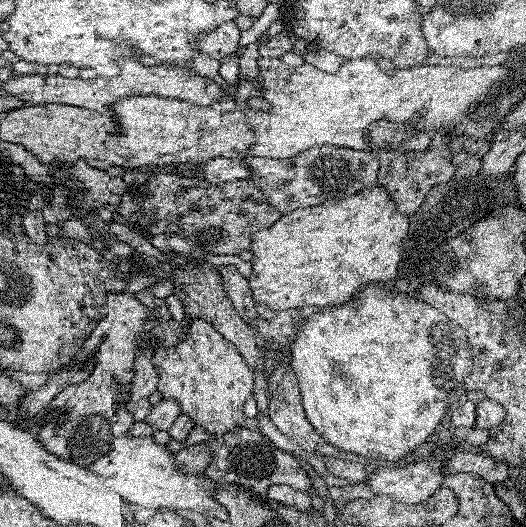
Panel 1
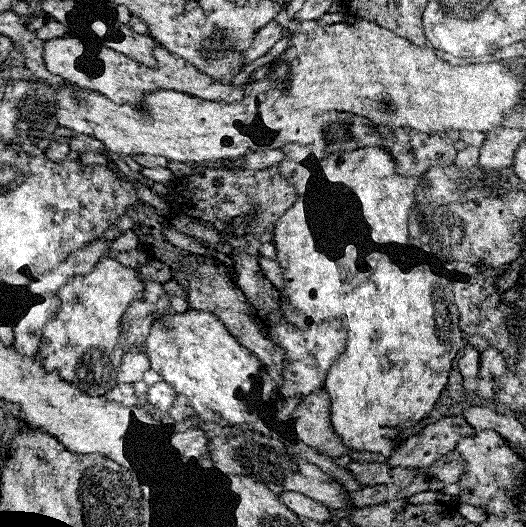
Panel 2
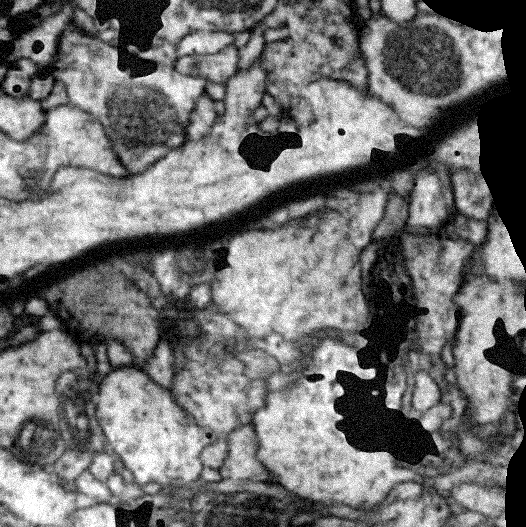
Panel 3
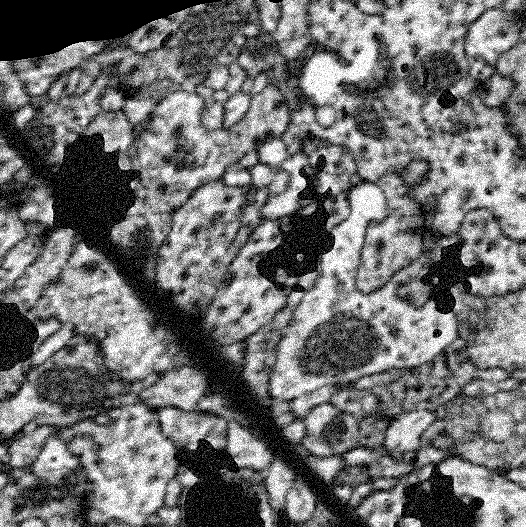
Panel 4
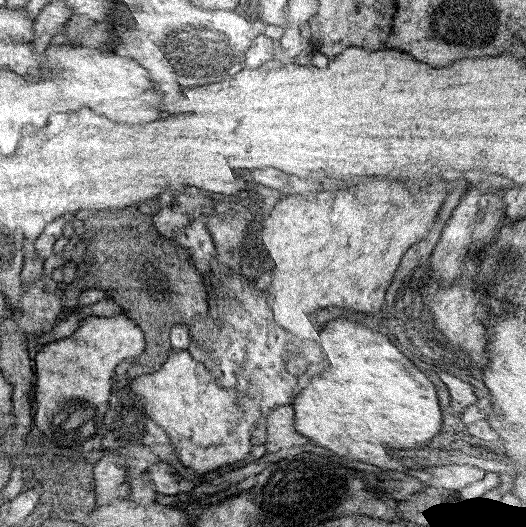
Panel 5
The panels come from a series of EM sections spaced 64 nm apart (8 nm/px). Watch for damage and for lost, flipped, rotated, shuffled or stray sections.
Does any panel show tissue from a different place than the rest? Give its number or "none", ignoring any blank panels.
4

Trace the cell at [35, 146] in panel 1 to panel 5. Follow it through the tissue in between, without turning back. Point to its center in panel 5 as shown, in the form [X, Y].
[97, 80]

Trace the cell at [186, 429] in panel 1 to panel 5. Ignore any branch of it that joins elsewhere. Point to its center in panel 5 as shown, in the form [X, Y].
[166, 482]

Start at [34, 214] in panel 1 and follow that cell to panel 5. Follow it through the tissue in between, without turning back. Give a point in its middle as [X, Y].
[34, 270]

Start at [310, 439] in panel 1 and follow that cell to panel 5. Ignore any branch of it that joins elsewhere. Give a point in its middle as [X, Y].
[281, 434]

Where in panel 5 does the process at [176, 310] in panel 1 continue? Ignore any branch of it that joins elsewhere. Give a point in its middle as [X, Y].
[179, 336]

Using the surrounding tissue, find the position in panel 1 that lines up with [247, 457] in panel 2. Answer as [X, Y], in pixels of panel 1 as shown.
[238, 461]

